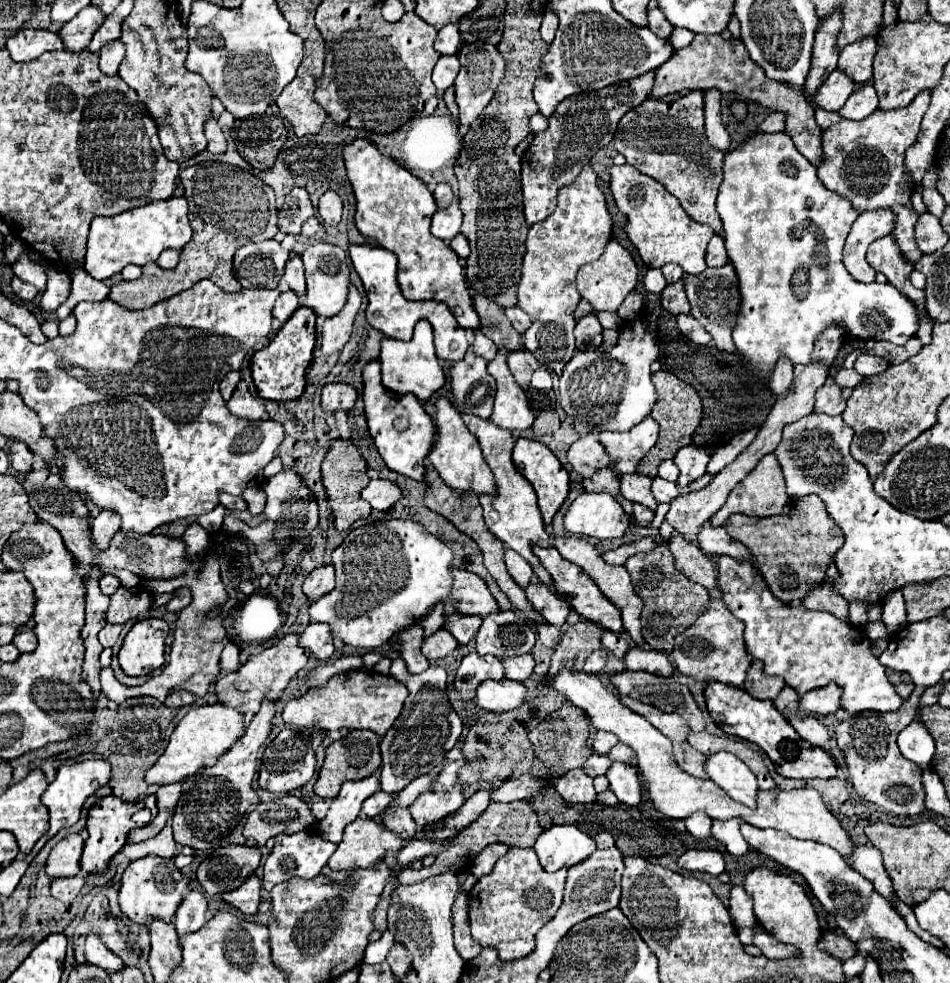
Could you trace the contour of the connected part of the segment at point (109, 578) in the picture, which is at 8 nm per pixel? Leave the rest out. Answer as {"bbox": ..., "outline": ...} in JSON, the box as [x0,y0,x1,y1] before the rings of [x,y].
{"bbox":[101,575,119,595],"outline":[[[103,575],[101,577],[101,591],[105,593],[105,595],[111,595],[111,593],[115,593],[117,589],[119,589],[119,579],[115,577],[115,575]]]}

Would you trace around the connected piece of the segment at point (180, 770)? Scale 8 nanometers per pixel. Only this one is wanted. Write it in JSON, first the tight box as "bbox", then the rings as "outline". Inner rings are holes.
{"bbox":[145,703,245,785],"outline":[[[223,703],[213,705],[191,705],[187,715],[177,723],[171,733],[169,745],[165,753],[157,759],[157,763],[147,771],[145,781],[147,785],[167,785],[183,781],[189,775],[195,775],[209,759],[221,757],[235,741],[245,733],[245,715],[239,709],[227,707]]]}

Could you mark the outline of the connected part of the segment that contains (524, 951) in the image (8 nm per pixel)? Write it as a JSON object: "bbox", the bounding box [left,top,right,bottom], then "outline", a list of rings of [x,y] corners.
{"bbox":[469,849,567,961],"outline":[[[509,849],[491,873],[481,877],[469,891],[471,935],[481,947],[495,947],[503,961],[529,955],[535,949],[535,933],[549,923],[563,903],[567,869],[547,873],[533,849]]]}

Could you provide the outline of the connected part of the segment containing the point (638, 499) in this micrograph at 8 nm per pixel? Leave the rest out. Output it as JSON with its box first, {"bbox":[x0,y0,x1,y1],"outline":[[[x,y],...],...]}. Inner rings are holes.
{"bbox":[621,473,657,511],"outline":[[[641,473],[623,475],[621,477],[621,495],[629,501],[649,507],[651,511],[657,509],[657,501],[651,495],[651,477],[647,477],[647,475],[641,475]]]}

